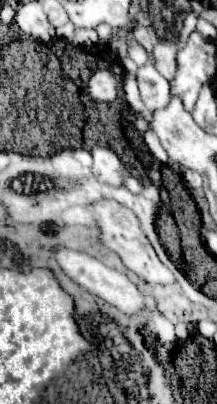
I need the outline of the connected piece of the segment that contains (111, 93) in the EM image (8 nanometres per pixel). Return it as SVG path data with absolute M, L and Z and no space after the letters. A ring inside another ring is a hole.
M97 69L89 79L89 95L95 101L113 101L117 97L117 87L117 77L105 69Z

